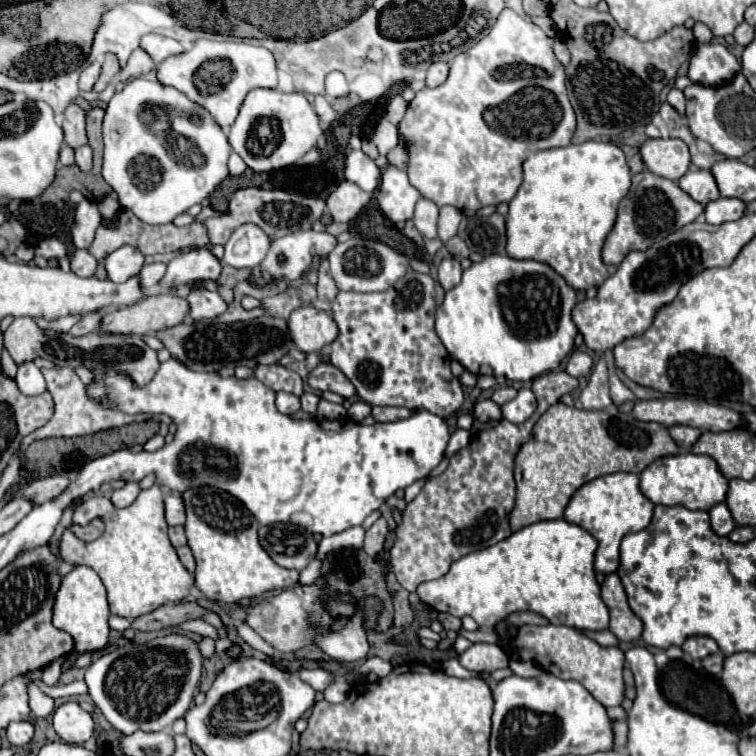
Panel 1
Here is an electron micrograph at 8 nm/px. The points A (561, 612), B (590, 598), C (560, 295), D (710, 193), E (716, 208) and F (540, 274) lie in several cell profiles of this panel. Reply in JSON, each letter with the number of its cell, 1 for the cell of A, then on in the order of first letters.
{"A":1,"B":1,"C":2,"D":3,"E":4,"F":2}

